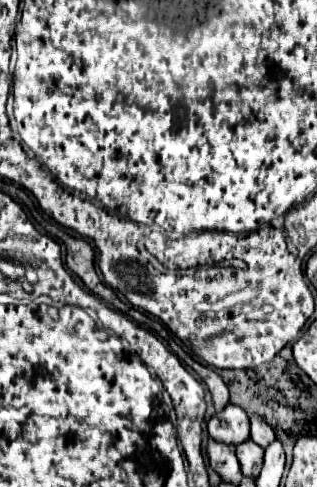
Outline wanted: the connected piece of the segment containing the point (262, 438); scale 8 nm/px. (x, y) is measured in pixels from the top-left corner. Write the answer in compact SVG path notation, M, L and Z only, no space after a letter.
M249 414L249 422L251 422L251 440L257 442L261 448L265 448L267 444L273 442L275 432L273 428L265 422L265 418L261 418L259 414Z

